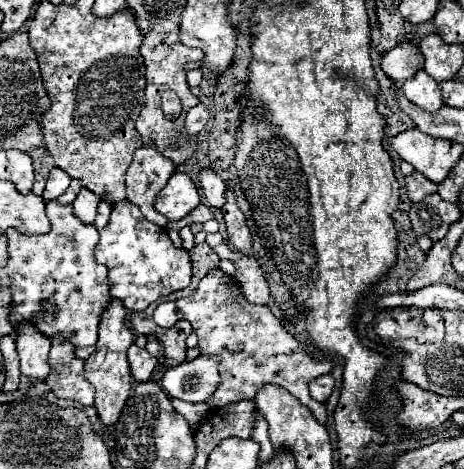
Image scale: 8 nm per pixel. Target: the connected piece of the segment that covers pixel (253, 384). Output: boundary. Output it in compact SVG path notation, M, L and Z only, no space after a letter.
M219 267L209 269L209 273L201 279L197 291L191 297L165 301L157 305L153 317L159 327L171 327L179 319L191 321L193 331L199 337L201 355L221 357L219 361L221 383L207 401L211 407L235 403L235 399L253 399L255 391L263 383L277 383L285 387L291 395L295 395L305 407L309 407L321 423L325 423L327 419L325 405L311 399L307 383L319 375L329 373L333 363L311 355L305 349L305 345L297 343L297 339L289 335L289 331L281 323L281 319L271 311L269 305L249 303L237 281Z

